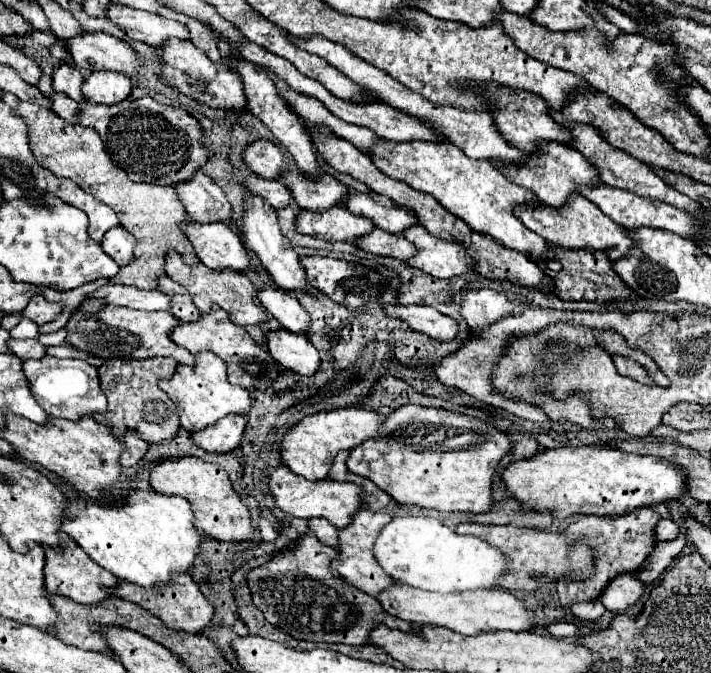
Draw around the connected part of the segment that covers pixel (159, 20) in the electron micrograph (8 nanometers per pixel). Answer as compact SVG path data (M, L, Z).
M119 3L107 5L107 19L111 19L131 39L145 41L147 45L153 45L153 47L163 43L167 37L189 39L189 29L179 21L161 17L149 11L131 9Z

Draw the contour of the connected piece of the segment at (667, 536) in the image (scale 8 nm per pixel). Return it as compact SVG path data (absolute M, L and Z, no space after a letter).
M659 519L655 525L655 539L657 541L673 541L679 535L679 527L671 519Z

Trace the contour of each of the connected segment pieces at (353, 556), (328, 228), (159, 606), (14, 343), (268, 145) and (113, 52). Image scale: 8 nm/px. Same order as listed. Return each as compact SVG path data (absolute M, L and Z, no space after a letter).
M359 509L355 515L351 515L351 523L343 529L339 529L339 555L335 559L335 563L331 563L331 567L337 571L337 575L347 581L349 585L361 589L363 593L369 595L377 595L377 591L387 589L389 585L393 585L393 579L379 567L379 563L375 563L373 557L373 543L375 543L375 535L391 521L391 515L385 511L373 513L367 509Z
M335 205L321 213L301 211L299 217L295 217L295 231L325 241L355 241L373 231L373 223L351 215L343 205Z
M177 573L171 577L169 585L159 587L159 589L145 589L139 587L135 583L129 583L125 579L119 579L119 585L115 589L111 589L111 595L117 595L125 601L133 601L139 607L151 611L155 617L159 617L165 627L173 629L173 631L185 631L185 633L199 633L207 627L207 623L213 617L213 607L209 605L209 601L201 595L201 591L197 589L197 585L193 583L189 573Z
M9 339L7 341L9 351L19 359L41 359L45 355L45 347L39 345L35 339Z
M267 139L253 141L243 151L245 165L255 175L259 175L263 179L275 179L283 171L283 167L285 167L283 159L285 159L283 151L275 143L267 141Z
M81 33L65 41L77 67L87 71L119 71L133 75L141 67L141 57L131 47L107 33Z

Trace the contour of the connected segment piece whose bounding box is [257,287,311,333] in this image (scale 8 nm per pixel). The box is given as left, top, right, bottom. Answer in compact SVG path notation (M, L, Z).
M265 287L257 293L259 303L265 307L265 311L275 317L281 327L295 331L295 333L305 333L309 327L309 315L307 311L299 305L299 301L289 295L283 289L275 289L275 287Z

